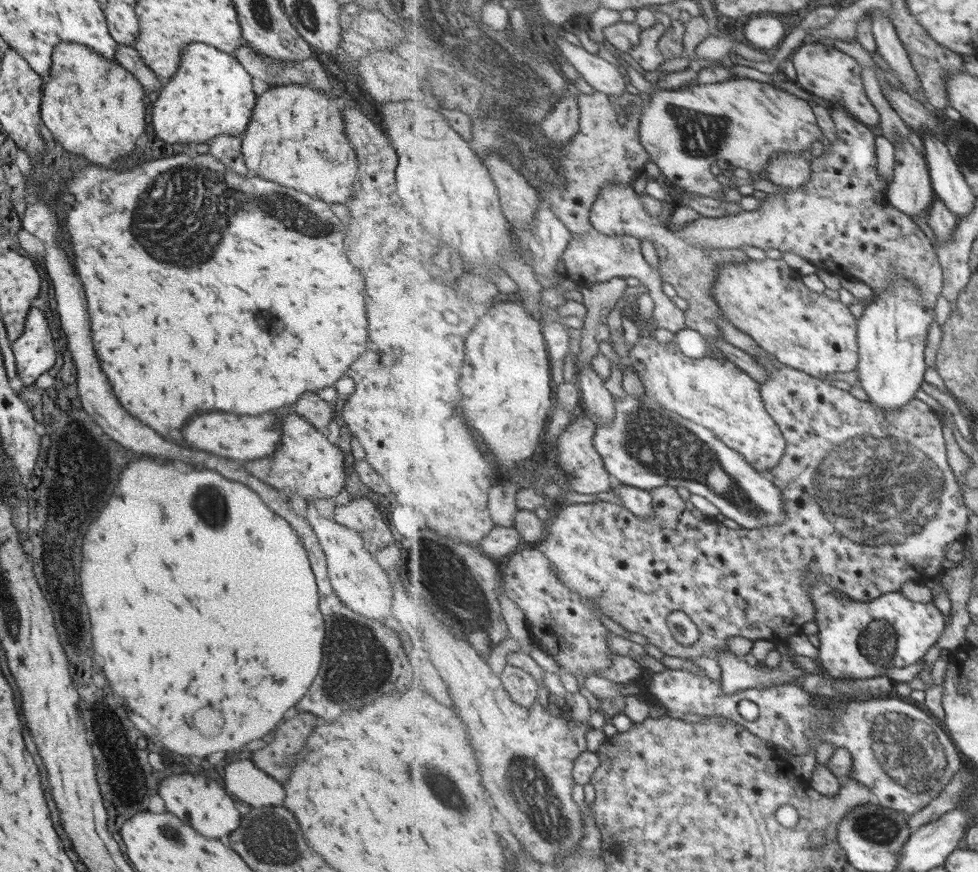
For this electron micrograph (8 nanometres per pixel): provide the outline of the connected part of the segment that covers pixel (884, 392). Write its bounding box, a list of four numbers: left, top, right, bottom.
[857,278,935,416]

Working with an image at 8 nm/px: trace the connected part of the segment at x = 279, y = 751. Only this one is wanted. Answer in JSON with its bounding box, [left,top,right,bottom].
[251,712,315,782]

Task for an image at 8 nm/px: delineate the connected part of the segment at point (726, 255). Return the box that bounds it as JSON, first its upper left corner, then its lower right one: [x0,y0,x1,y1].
[590,183,749,360]

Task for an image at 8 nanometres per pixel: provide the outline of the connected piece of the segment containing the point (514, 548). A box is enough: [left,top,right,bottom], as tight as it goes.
[480,525,527,557]

